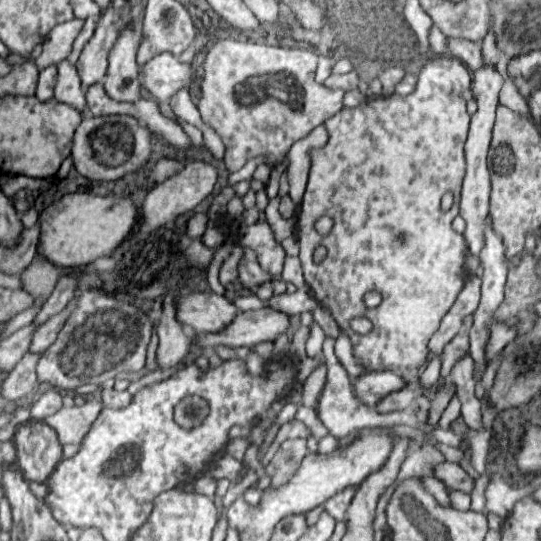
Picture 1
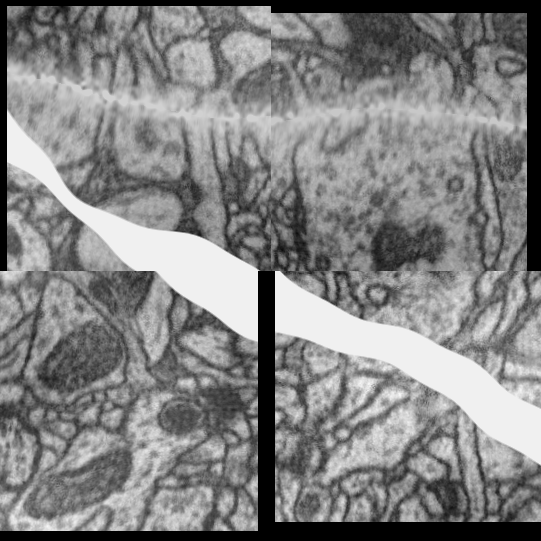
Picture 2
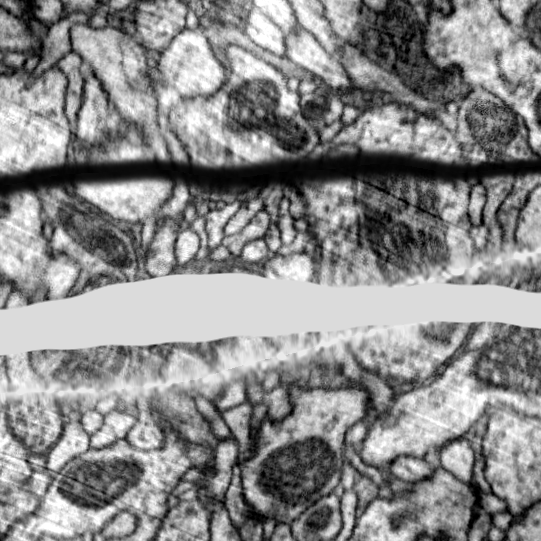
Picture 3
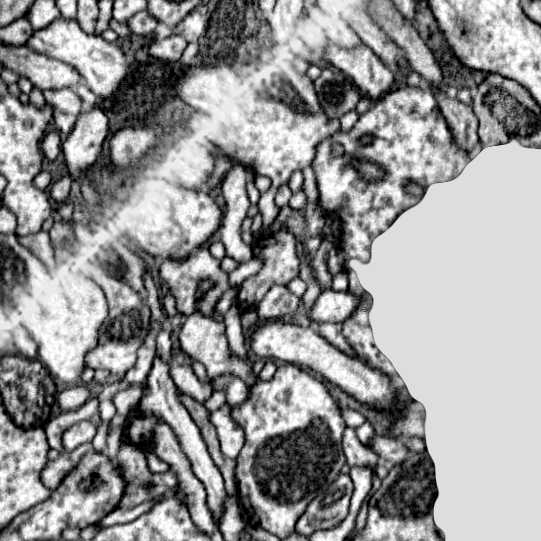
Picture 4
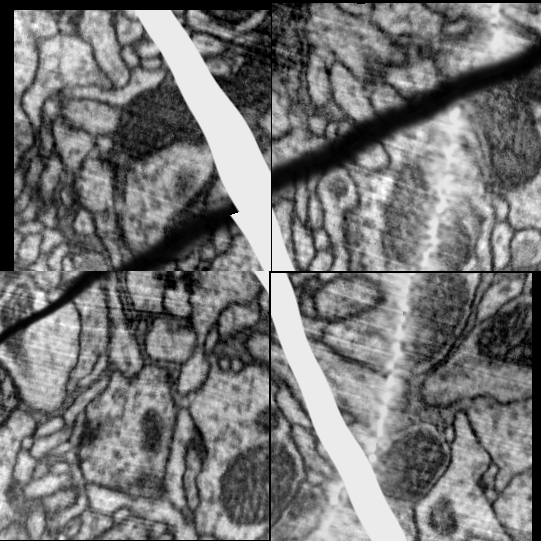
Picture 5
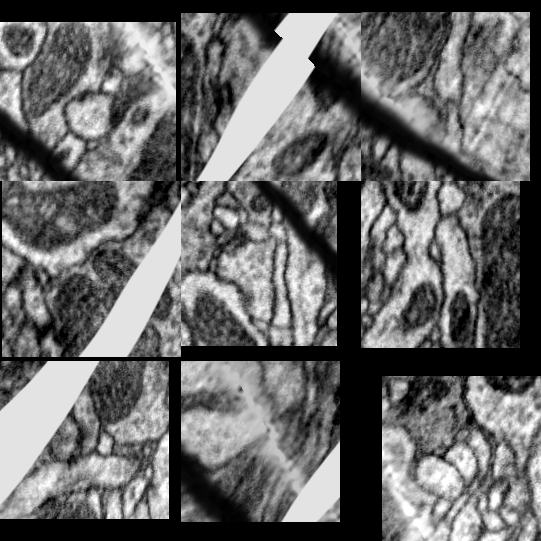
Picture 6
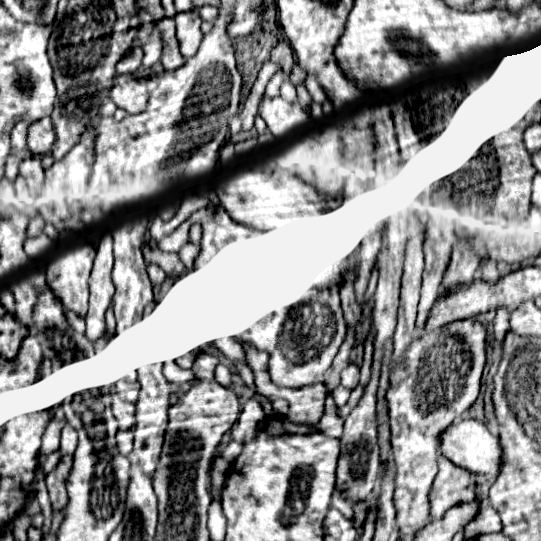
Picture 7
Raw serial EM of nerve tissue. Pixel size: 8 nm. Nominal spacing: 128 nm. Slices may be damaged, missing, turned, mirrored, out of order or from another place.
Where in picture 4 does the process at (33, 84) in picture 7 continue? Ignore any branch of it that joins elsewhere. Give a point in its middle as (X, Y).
(67, 104)

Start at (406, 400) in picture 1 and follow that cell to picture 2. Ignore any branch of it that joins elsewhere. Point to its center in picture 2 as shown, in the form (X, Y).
(391, 394)

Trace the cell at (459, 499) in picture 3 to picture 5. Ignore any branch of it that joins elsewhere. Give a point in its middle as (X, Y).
(414, 461)

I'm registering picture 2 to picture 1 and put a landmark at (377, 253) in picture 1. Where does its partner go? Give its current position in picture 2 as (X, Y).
(379, 257)

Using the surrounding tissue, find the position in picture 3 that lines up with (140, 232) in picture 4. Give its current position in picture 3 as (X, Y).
(121, 199)

